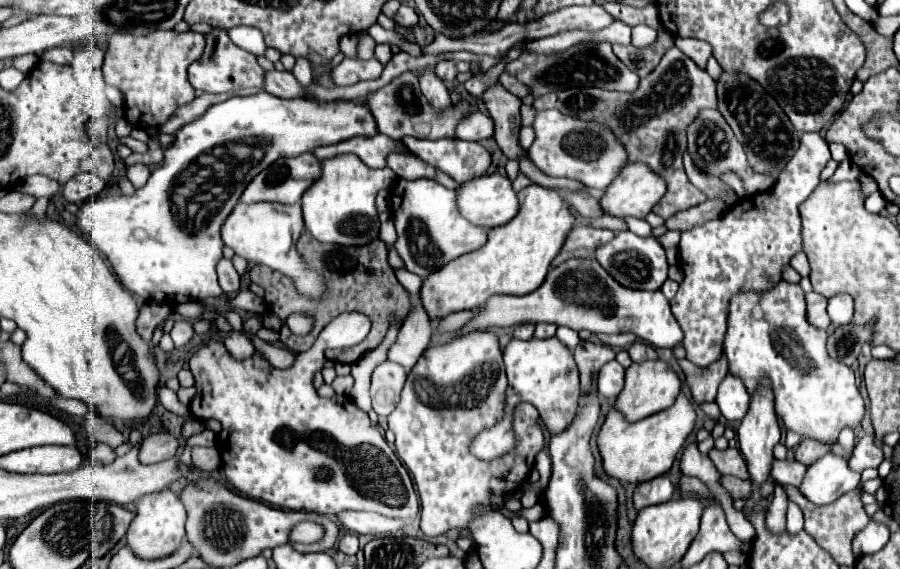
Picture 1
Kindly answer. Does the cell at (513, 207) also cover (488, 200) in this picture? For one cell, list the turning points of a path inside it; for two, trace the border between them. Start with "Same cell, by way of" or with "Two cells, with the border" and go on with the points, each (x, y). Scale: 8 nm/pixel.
Same cell, by way of (500, 205)

